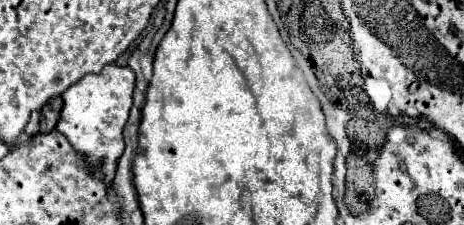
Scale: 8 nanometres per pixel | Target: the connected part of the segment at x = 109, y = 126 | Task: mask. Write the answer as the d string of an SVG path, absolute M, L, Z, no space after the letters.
M109 63L97 75L85 75L73 83L61 97L63 109L57 121L57 131L67 137L71 147L85 157L87 165L97 165L103 183L109 187L115 177L117 159L123 153L123 127L131 109L131 95L135 87L135 73L129 67Z

